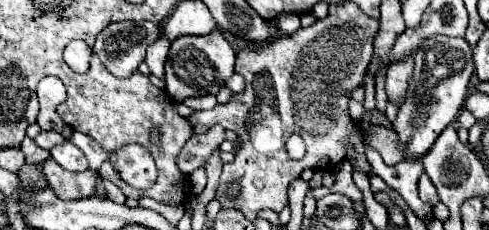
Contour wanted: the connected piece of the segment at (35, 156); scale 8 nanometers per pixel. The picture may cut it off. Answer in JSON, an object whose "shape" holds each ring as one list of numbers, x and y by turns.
{"shape":[[28,136,24,138,20,148,24,153,25,161,28,164,36,165,44,162,48,158,49,151,36,146,36,143,33,140,30,140]]}

